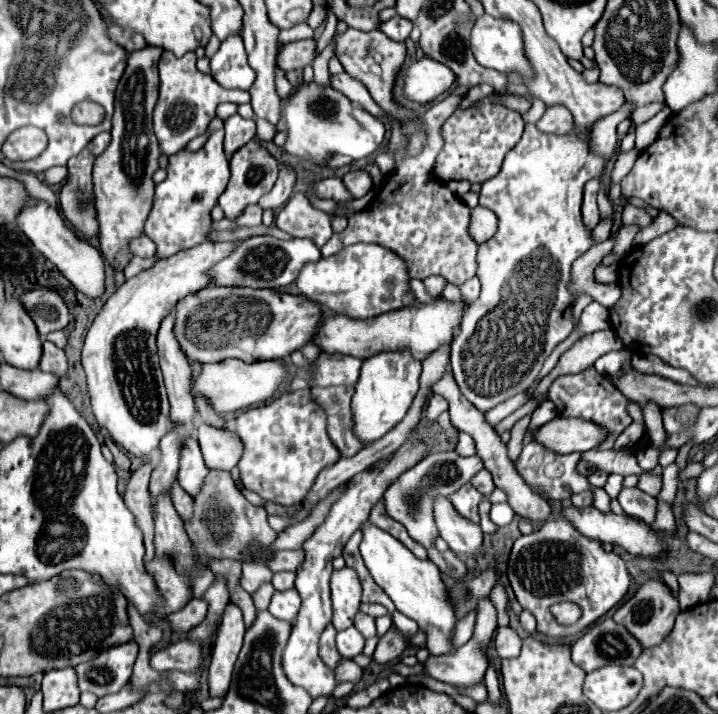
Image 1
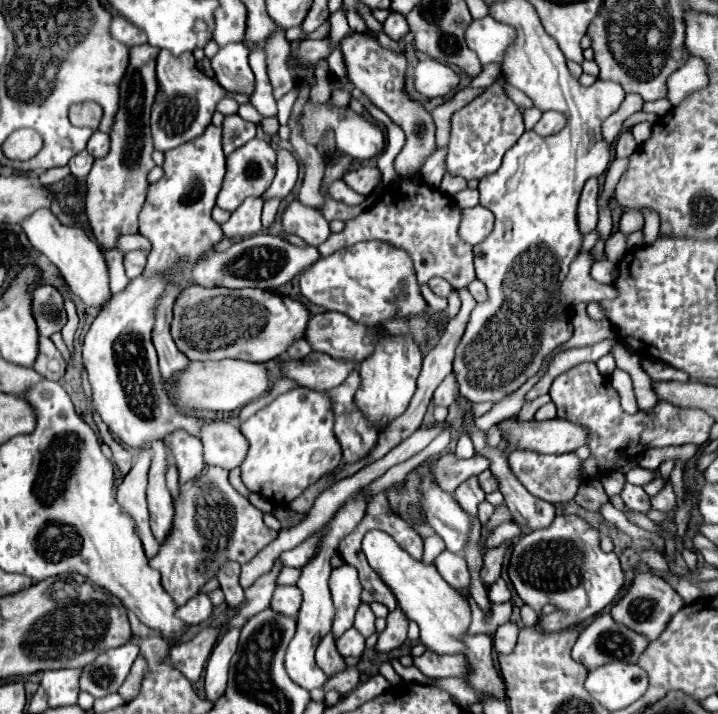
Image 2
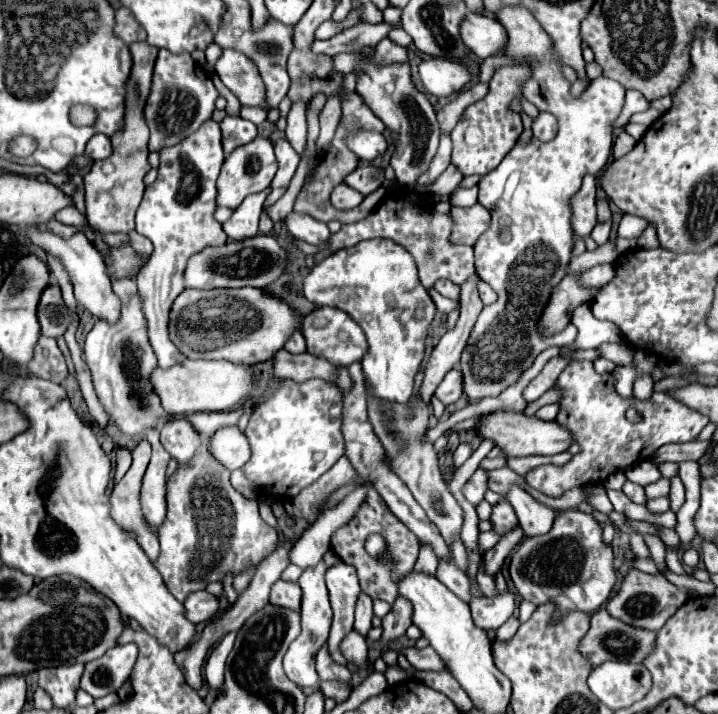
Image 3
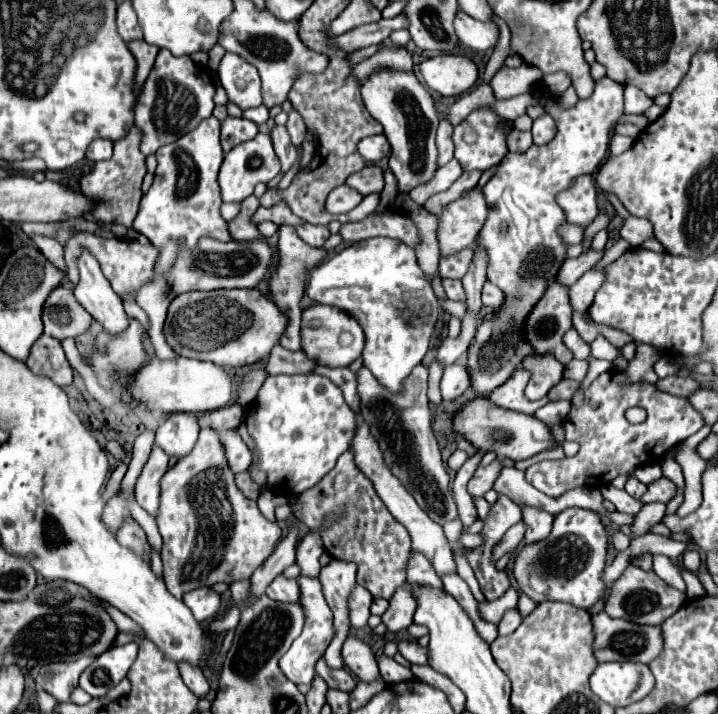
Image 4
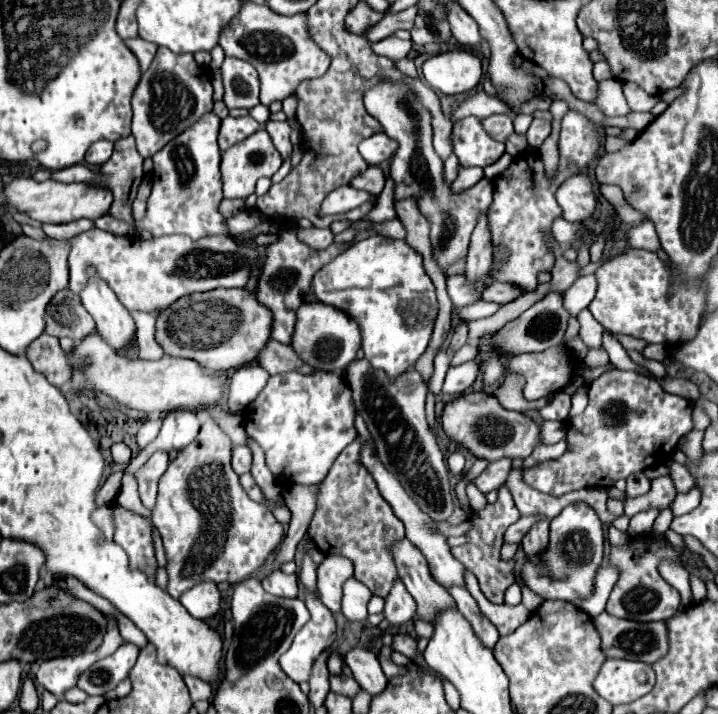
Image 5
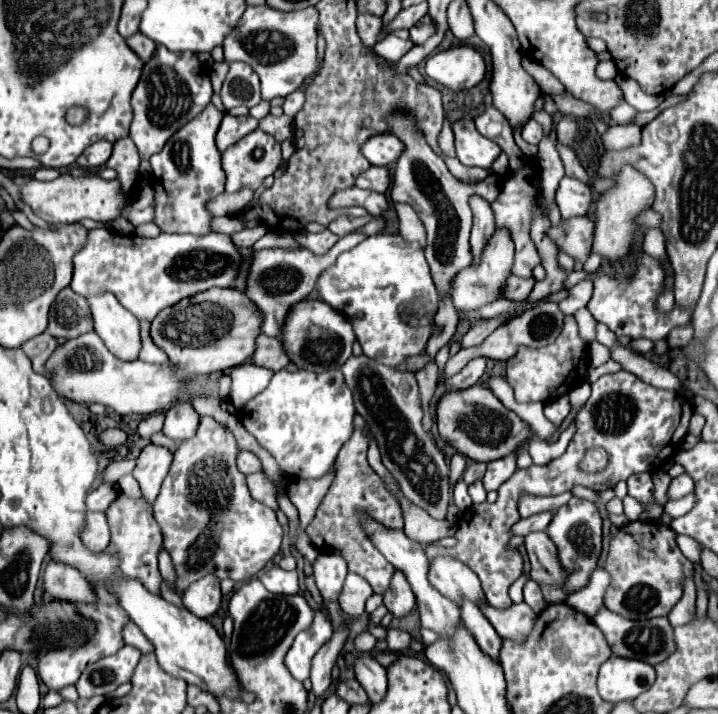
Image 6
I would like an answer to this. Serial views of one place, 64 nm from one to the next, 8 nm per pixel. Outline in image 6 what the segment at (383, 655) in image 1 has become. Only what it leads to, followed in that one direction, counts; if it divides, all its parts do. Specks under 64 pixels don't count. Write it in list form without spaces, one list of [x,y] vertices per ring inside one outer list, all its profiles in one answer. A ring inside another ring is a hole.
[[[396,570],[394,578],[390,582],[390,588],[384,594],[384,606],[388,608],[388,612],[394,618],[404,618],[406,614],[412,612],[414,604],[416,604],[416,600],[414,600],[414,594],[412,594],[408,582],[404,580],[404,574]]]

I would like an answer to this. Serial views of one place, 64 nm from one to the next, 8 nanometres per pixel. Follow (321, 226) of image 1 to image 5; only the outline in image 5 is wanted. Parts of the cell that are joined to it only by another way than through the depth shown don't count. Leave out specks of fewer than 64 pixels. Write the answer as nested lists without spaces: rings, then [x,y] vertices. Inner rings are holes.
[[[298,228],[298,238],[310,248],[326,248],[332,244],[334,234],[328,228]]]

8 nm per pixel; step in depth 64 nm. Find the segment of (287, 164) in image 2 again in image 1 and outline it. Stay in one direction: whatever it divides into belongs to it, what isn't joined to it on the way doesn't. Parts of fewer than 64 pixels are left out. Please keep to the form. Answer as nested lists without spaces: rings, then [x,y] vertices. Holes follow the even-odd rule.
[[[292,168],[280,170],[274,188],[260,198],[258,206],[262,210],[274,210],[274,212],[278,212],[290,200],[292,190],[294,190],[294,182],[296,182],[296,172]]]

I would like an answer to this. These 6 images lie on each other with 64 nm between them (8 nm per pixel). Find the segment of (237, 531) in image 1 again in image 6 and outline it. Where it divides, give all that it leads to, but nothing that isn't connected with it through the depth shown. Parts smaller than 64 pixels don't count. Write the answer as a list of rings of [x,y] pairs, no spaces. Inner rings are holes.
[[[204,416],[200,420],[196,436],[182,442],[176,450],[170,472],[166,474],[160,494],[152,506],[154,518],[160,522],[164,534],[164,548],[170,554],[176,570],[174,588],[178,594],[182,594],[192,582],[204,578],[206,574],[214,574],[218,580],[230,578],[234,582],[246,582],[256,576],[280,550],[284,536],[282,526],[278,524],[272,508],[256,502],[250,496],[244,474],[240,474],[236,468],[236,454],[238,444],[234,436],[214,418]]]

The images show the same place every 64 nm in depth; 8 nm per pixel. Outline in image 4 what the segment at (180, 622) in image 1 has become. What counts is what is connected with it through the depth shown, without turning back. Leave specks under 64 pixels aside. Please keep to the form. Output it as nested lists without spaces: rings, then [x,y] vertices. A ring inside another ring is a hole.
[[[210,588],[192,590],[192,592],[184,594],[182,600],[192,610],[192,614],[198,622],[204,622],[204,620],[212,618],[220,608],[220,596]]]

